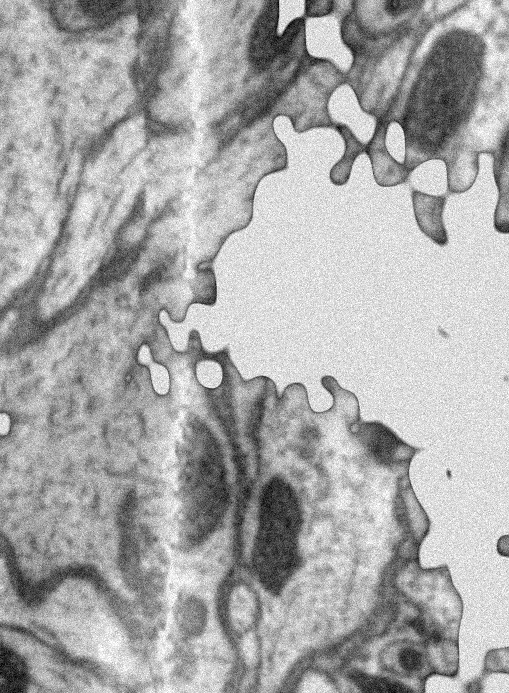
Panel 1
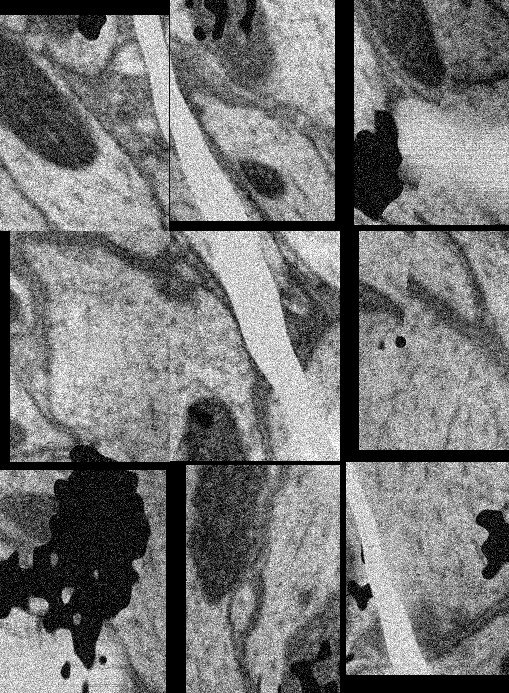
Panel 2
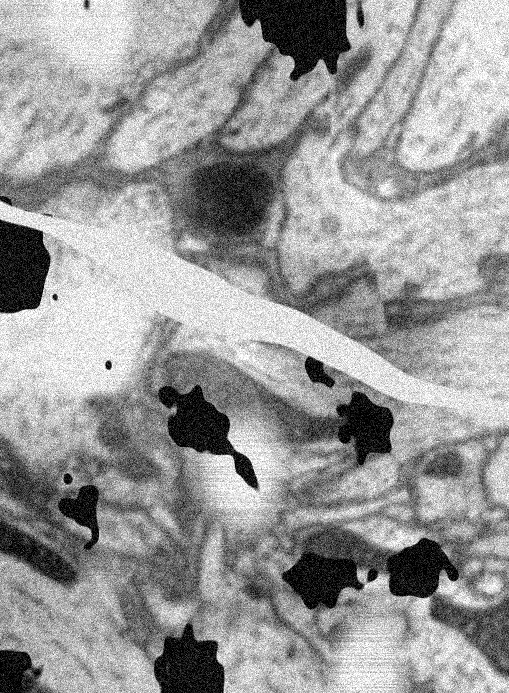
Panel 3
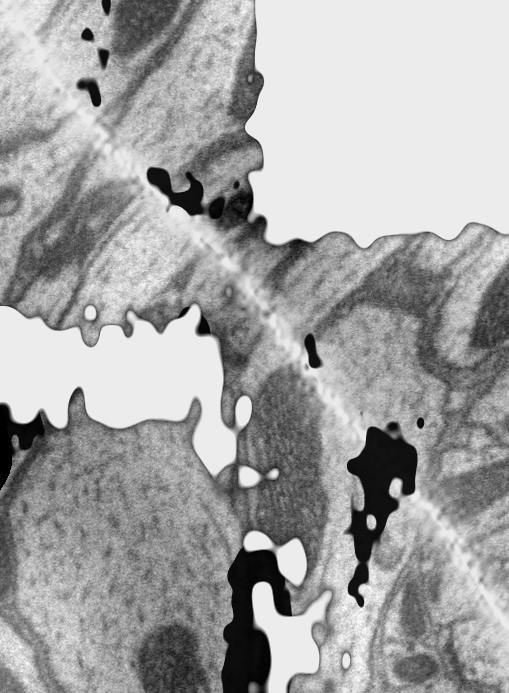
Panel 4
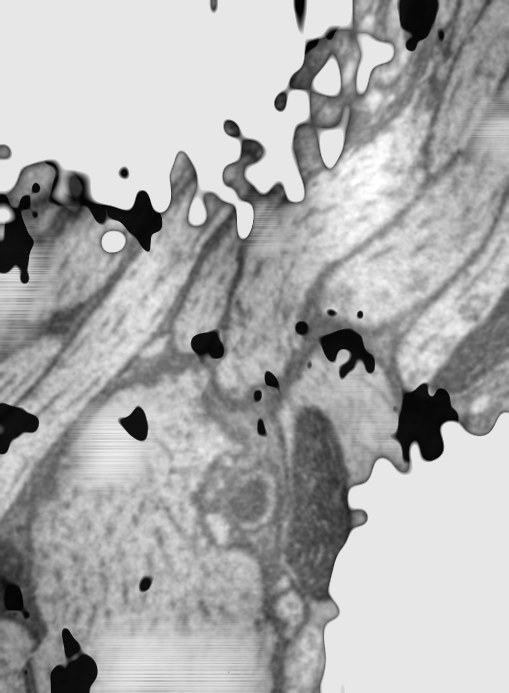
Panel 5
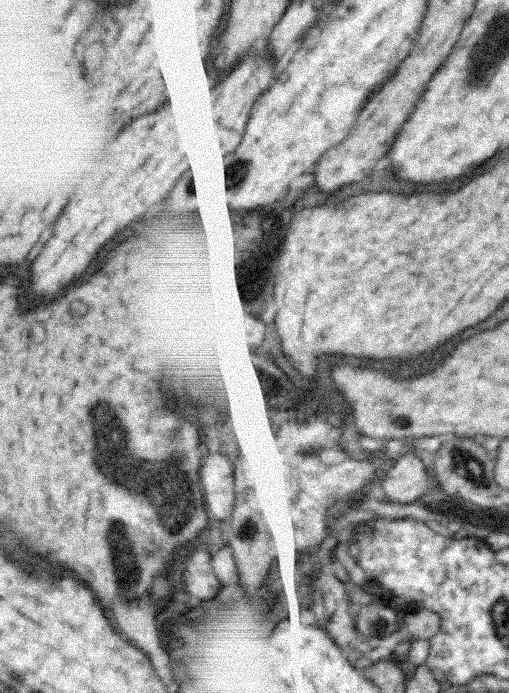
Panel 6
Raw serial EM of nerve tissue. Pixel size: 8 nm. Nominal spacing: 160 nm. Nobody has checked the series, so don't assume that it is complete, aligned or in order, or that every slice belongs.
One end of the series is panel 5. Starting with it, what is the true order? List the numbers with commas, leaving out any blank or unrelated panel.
5, 4, 2, 1, 6, 3

